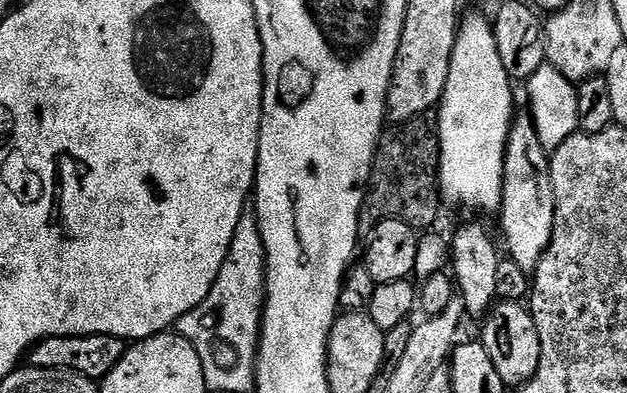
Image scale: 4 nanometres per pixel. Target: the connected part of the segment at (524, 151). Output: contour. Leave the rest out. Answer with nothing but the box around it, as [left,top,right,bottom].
[502,116,554,275]

